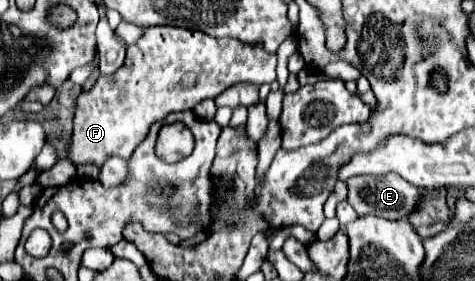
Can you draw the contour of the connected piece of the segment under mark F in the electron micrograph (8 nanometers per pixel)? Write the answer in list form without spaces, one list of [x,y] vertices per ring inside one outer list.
[[[177,26],[147,28],[143,36],[127,48],[123,66],[111,76],[101,76],[91,92],[83,92],[79,96],[79,106],[75,112],[75,132],[69,138],[69,160],[73,164],[103,164],[111,154],[127,160],[129,154],[133,154],[135,146],[145,138],[153,122],[161,122],[167,114],[181,108],[193,108],[201,100],[215,98],[227,86],[243,82],[243,78],[253,84],[271,84],[275,80],[276,67],[276,54],[267,54],[265,50],[261,50],[261,44],[247,44],[235,38],[213,38],[199,30],[185,30]]]

